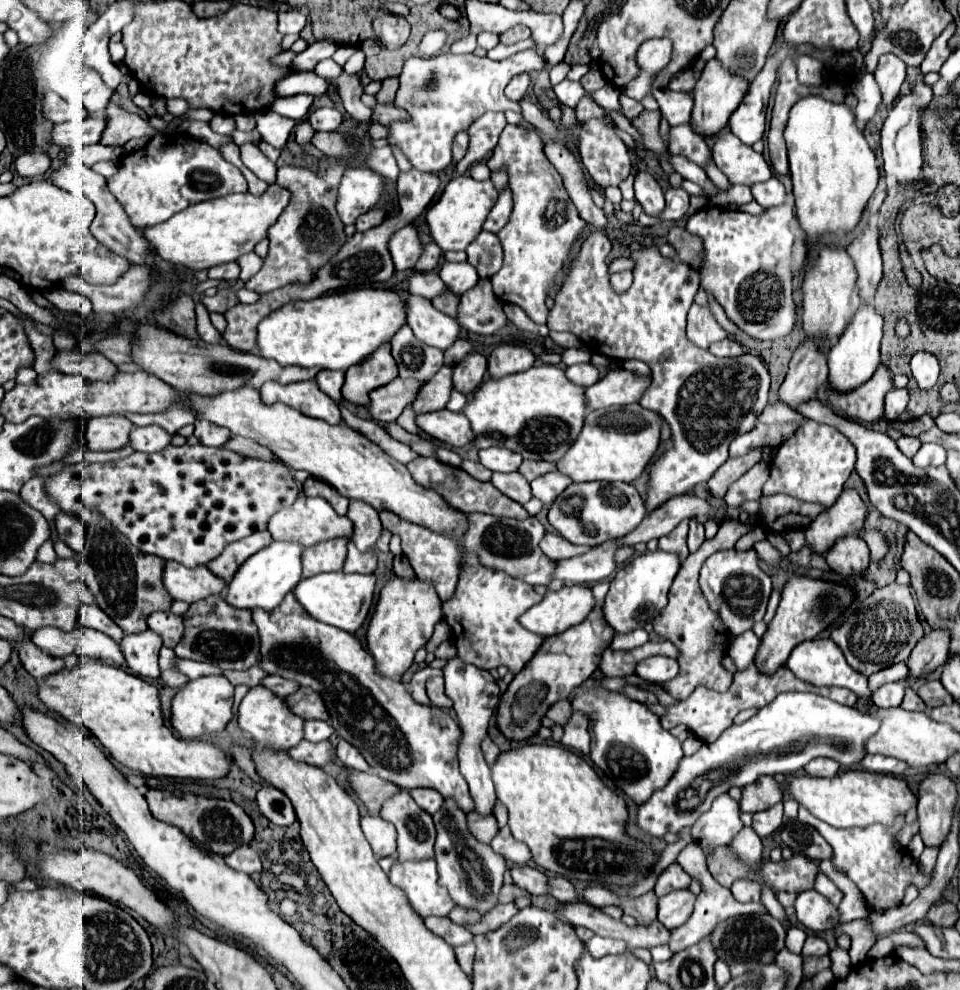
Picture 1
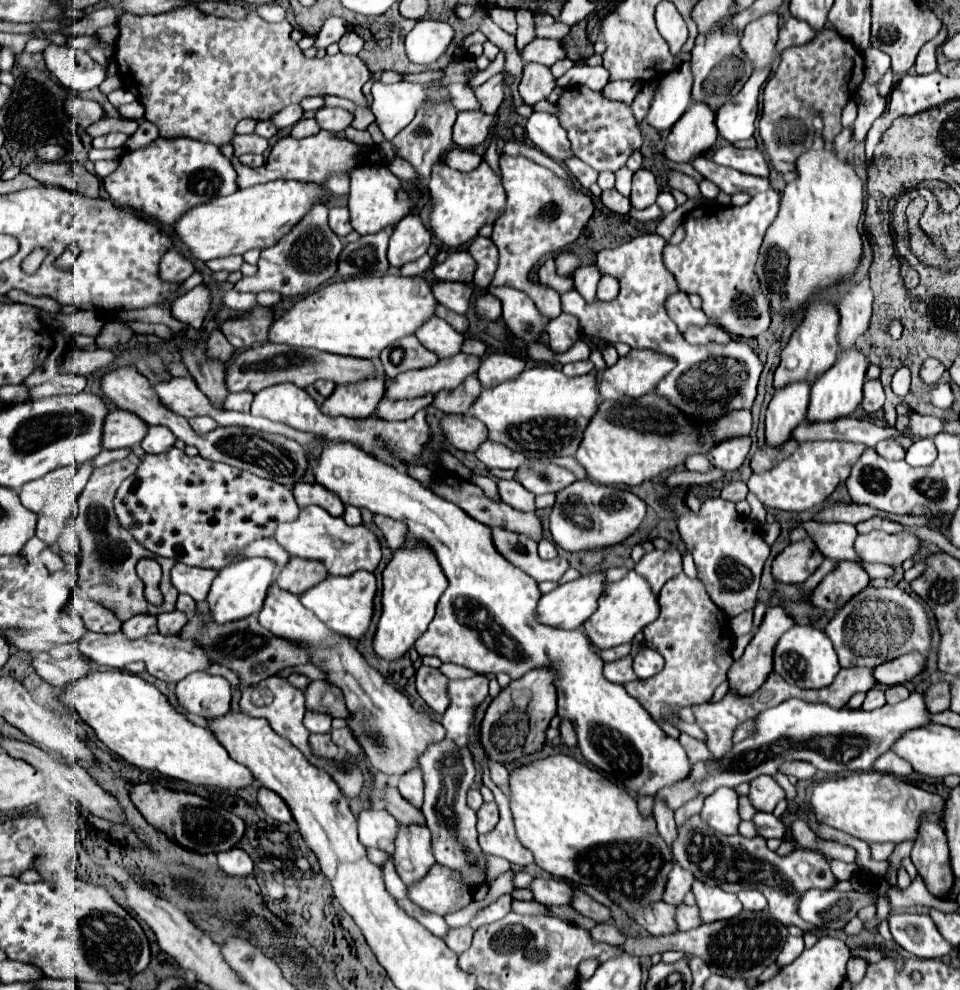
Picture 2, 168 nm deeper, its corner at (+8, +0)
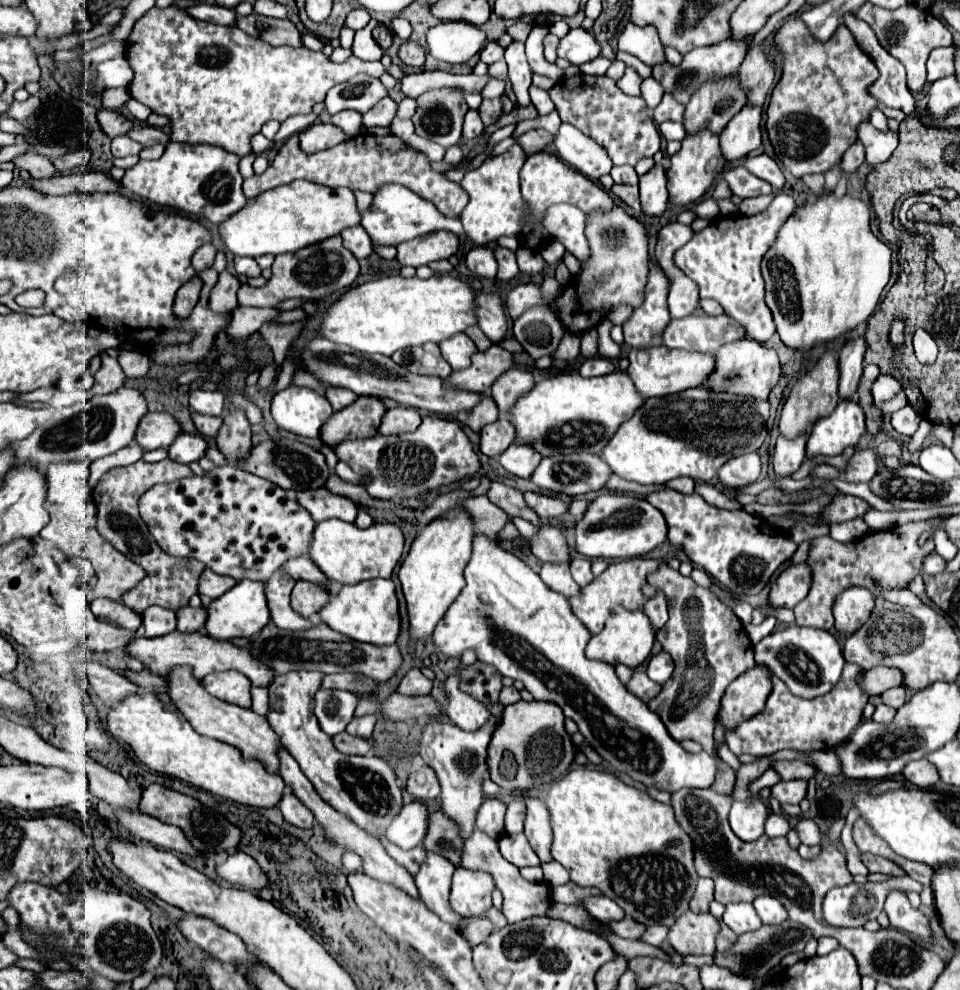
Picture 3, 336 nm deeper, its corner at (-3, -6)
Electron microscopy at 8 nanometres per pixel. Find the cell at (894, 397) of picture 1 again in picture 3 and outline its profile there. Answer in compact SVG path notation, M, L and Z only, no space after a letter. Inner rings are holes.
M880 374L872 384L872 396L874 396L874 404L880 410L884 410L884 414L892 414L894 410L900 410L900 406L908 402L900 382L894 376L886 376L886 374Z

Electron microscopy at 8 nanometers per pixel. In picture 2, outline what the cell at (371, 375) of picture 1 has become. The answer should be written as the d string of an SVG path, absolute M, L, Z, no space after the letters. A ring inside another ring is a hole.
M365 378L361 382L337 384L333 394L325 400L321 410L329 416L369 418L385 394L385 382L379 378Z

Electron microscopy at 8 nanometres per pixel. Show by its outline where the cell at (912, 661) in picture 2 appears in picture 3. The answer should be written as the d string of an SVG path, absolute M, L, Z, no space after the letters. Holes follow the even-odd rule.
M876 666L870 670L862 670L858 678L858 686L868 694L868 696L880 696L884 690L892 686L900 686L902 682L902 672L892 670L888 666Z

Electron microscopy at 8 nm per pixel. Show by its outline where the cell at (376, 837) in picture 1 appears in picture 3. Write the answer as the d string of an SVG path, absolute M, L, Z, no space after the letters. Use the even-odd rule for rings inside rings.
M410 802L402 808L402 812L394 818L392 826L388 826L388 840L396 842L400 848L418 846L428 830L430 810L424 802Z

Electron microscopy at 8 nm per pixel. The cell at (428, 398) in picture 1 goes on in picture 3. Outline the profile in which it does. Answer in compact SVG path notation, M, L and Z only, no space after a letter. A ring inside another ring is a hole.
M398 406L392 408L384 414L382 424L378 428L378 434L382 436L392 436L392 434L406 434L406 432L414 432L422 422L422 416L418 414L416 408L408 408L408 406Z

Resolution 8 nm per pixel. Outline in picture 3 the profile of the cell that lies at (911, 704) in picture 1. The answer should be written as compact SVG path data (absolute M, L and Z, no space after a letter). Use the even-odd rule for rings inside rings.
M896 686L896 688L890 688L886 690L884 694L880 694L880 700L892 708L900 708L904 702L906 702L906 690L902 686Z

